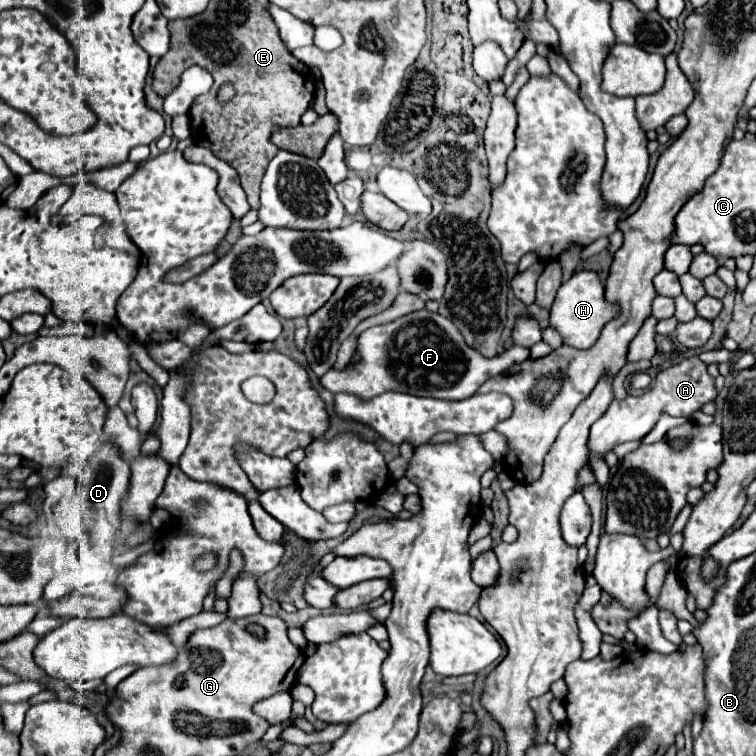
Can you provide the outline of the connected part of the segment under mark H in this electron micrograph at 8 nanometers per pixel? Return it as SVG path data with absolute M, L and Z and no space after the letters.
M577 271L569 281L565 281L559 287L555 301L551 305L549 327L553 327L561 335L563 345L569 345L575 349L587 349L597 341L603 325L611 321L615 315L617 315L617 307L605 301L603 283L599 281L597 273Z

